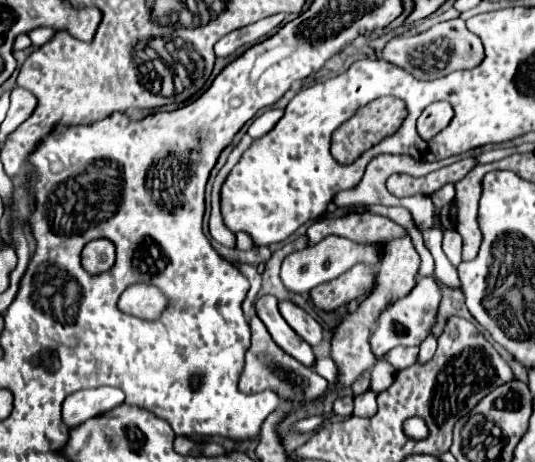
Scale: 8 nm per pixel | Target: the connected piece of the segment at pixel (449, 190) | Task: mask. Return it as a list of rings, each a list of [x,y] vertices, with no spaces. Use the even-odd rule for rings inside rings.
[[[446,184],[438,192],[434,192],[430,198],[432,198],[434,206],[436,206],[436,212],[439,213],[446,204],[452,202],[452,198],[454,198],[454,184]]]

